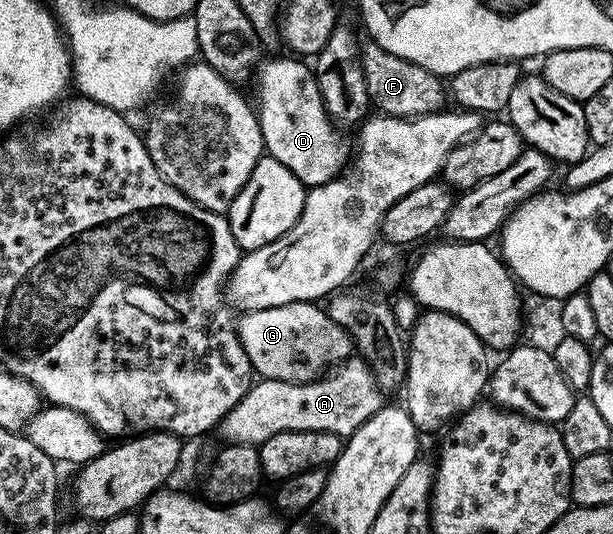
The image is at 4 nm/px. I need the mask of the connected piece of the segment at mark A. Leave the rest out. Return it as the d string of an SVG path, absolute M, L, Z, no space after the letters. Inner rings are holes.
M354 354L347 360L329 369L324 376L306 383L283 382L279 379L260 379L249 388L247 394L226 414L219 425L219 433L226 443L245 444L258 447L275 434L283 432L326 432L342 438L348 438L352 432L359 430L367 418L371 418L383 406L383 393L373 382L373 371L369 363Z

